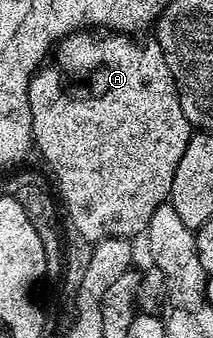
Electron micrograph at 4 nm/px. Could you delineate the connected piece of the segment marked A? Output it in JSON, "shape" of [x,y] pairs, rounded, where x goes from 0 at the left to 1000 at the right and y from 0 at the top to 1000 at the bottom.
{"shape":[[[362,98],[347,104],[319,104],[315,112],[296,115],[296,121],[258,142],[254,172],[239,178],[239,186],[249,183],[244,198],[225,198],[230,192],[192,195],[188,207],[150,225],[150,240],[131,254],[131,296],[141,299],[141,322],[150,325],[150,405],[160,414],[164,444],[174,450],[188,444],[192,464],[225,479],[230,500],[263,515],[268,544],[258,541],[258,550],[272,556],[272,577],[291,592],[296,621],[310,627],[310,636],[310,621],[319,621],[319,636],[338,645],[324,648],[329,666],[347,678],[366,678],[366,689],[385,689],[385,701],[404,701],[413,716],[437,725],[465,719],[474,707],[516,707],[531,701],[624,701],[620,695],[648,692],[653,683],[657,692],[690,686],[695,657],[718,639],[723,624],[742,618],[746,609],[765,607],[765,601],[793,598],[808,571],[808,550],[817,547],[817,512],[836,500],[836,476],[854,476],[854,453],[873,453],[873,429],[911,393],[911,379],[901,367],[883,361],[873,334],[854,334],[854,311],[845,308],[845,290],[836,287],[826,243],[798,216],[798,204],[779,192],[779,169],[770,166],[770,154],[751,148],[751,130],[728,121],[700,121],[700,127],[634,127],[620,115],[634,112],[601,98]]]}

